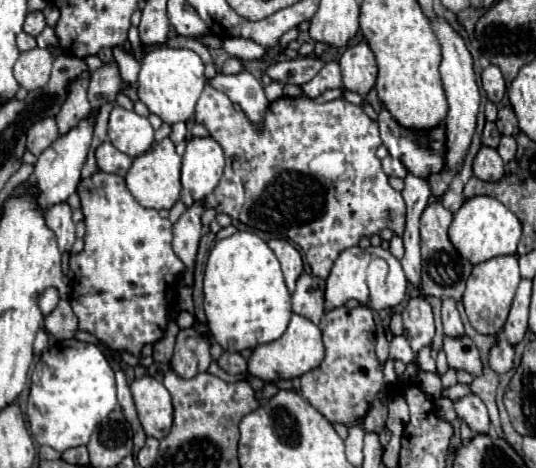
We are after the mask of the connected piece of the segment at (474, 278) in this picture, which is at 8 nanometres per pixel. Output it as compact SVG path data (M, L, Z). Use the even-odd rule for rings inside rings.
M502 255L502 257L494 257L490 261L474 265L472 275L468 277L468 285L466 285L462 303L464 303L470 325L480 335L492 335L492 337L500 335L500 331L508 319L508 311L510 311L512 297L516 293L518 283L520 283L520 271L518 271L516 255Z

